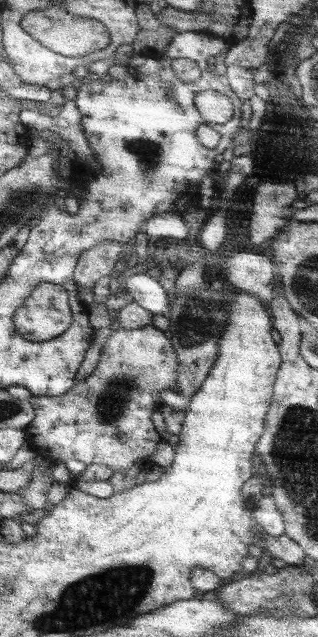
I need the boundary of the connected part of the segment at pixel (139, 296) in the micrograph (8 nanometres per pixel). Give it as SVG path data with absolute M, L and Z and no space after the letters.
M139 273L121 280L134 303L154 314L167 315L169 312L169 295L158 279L149 273Z

